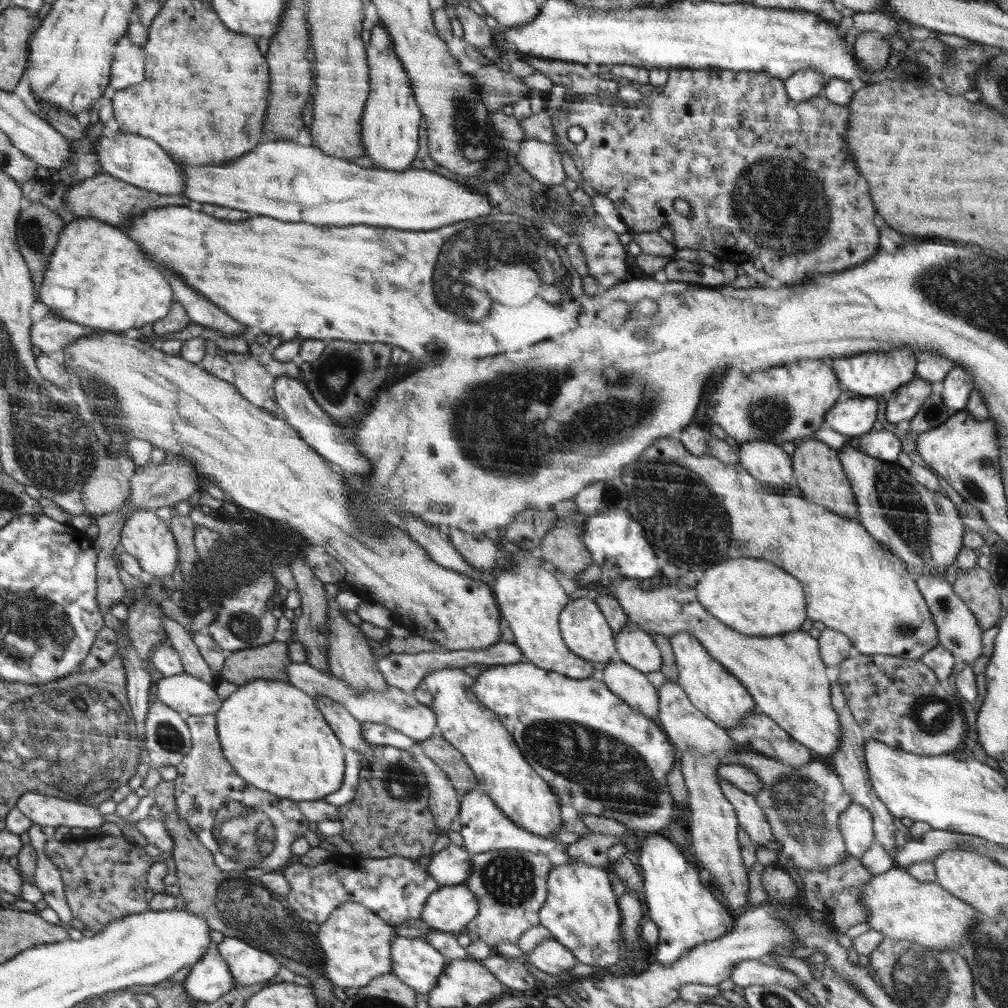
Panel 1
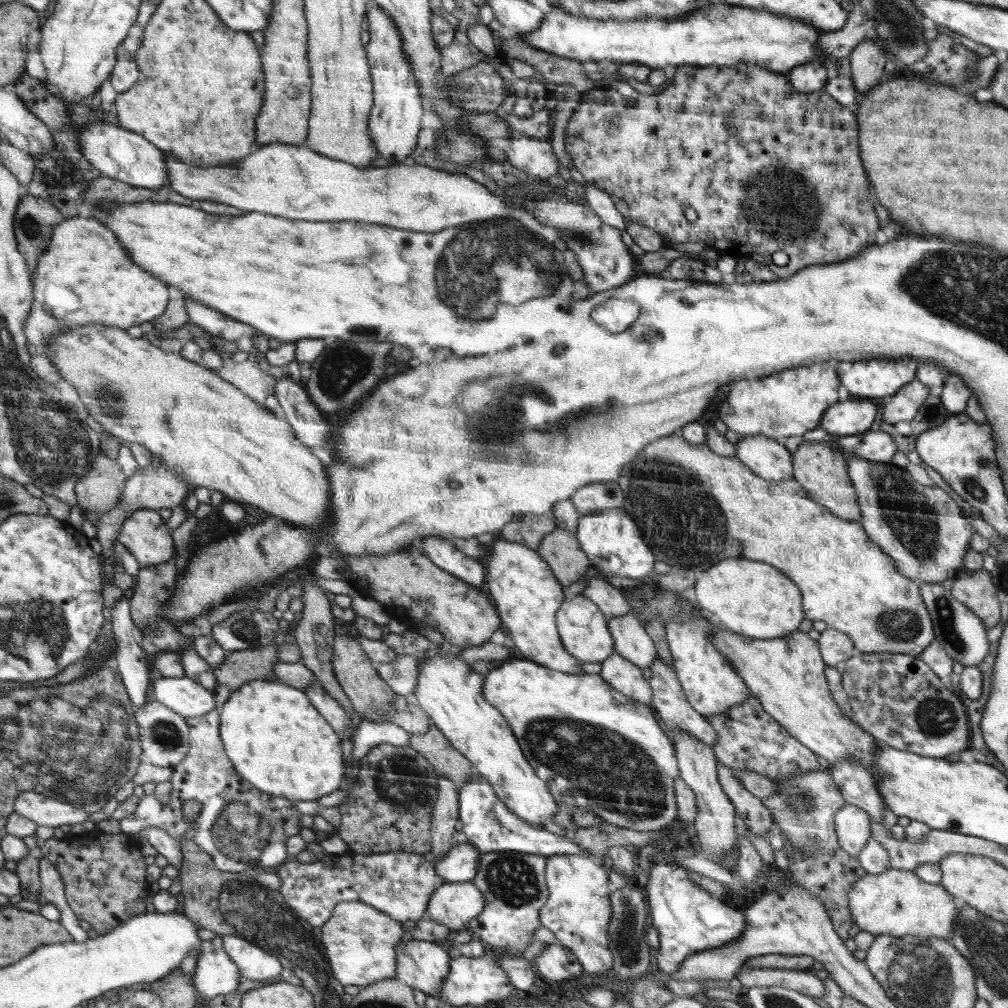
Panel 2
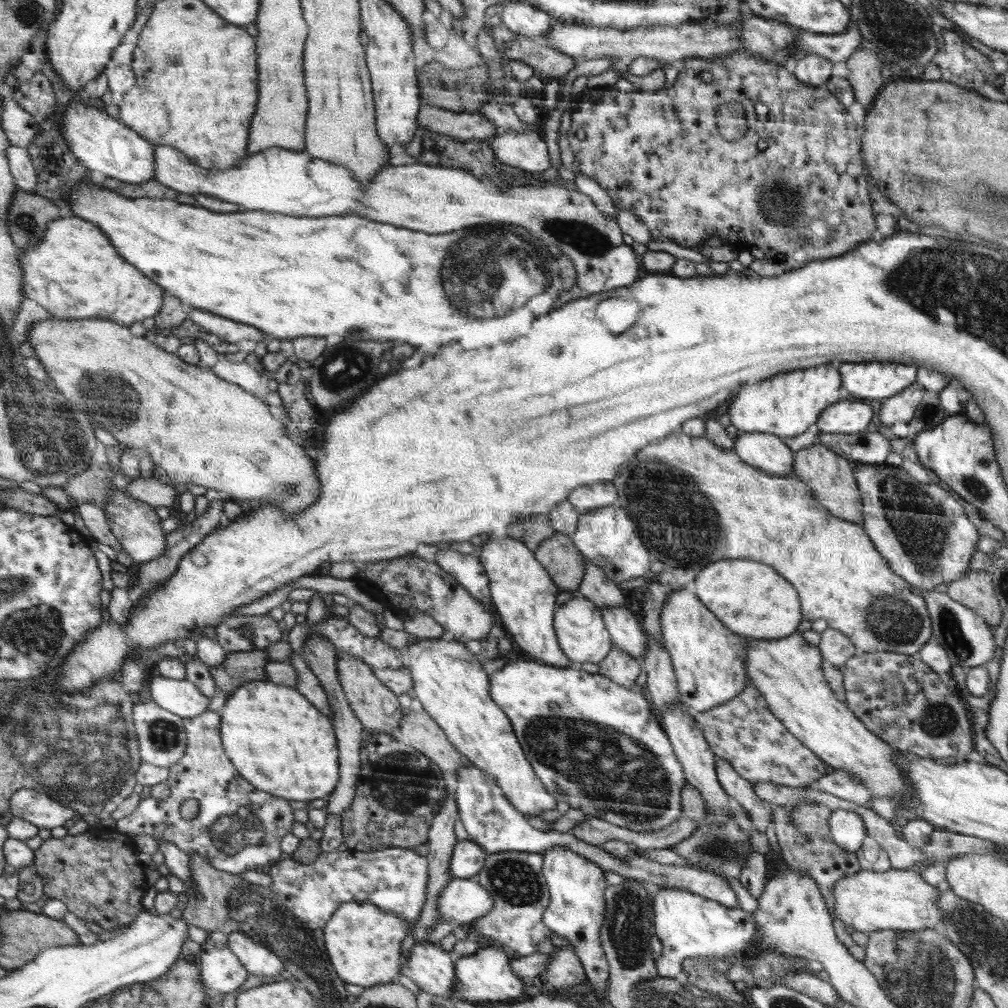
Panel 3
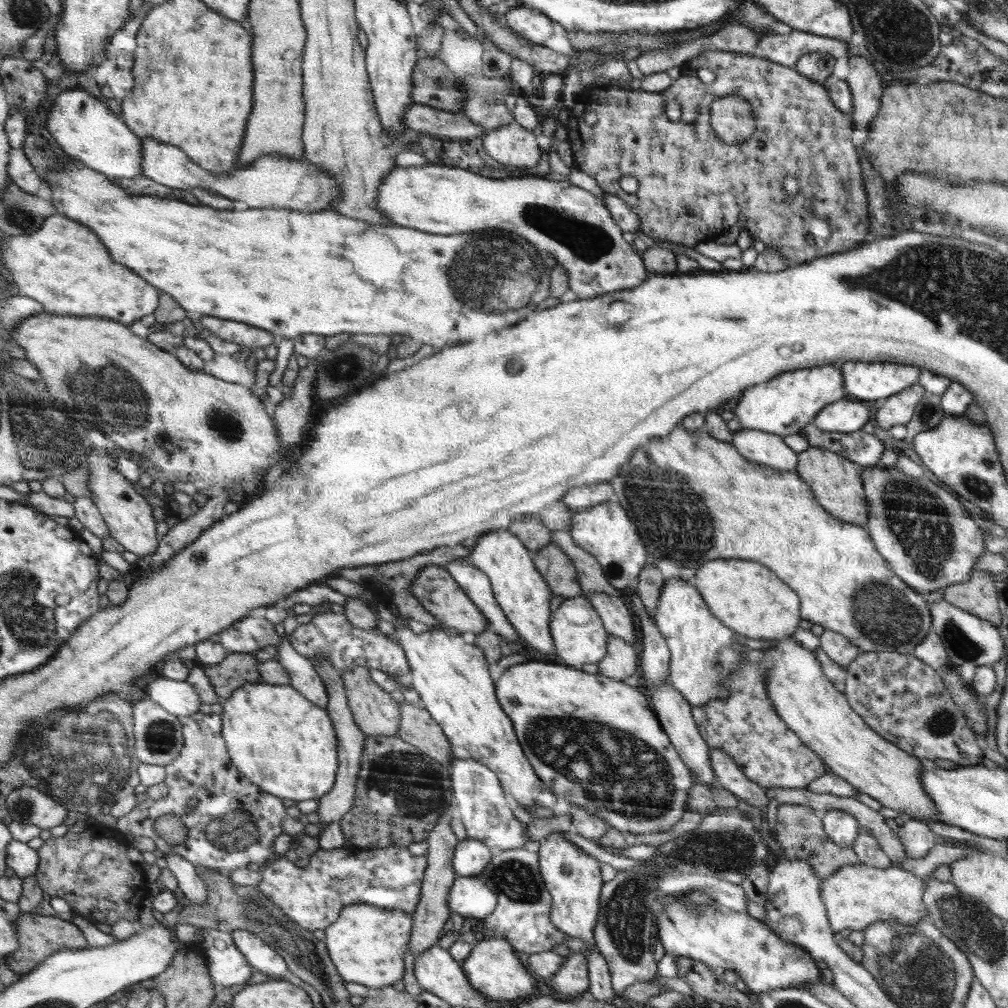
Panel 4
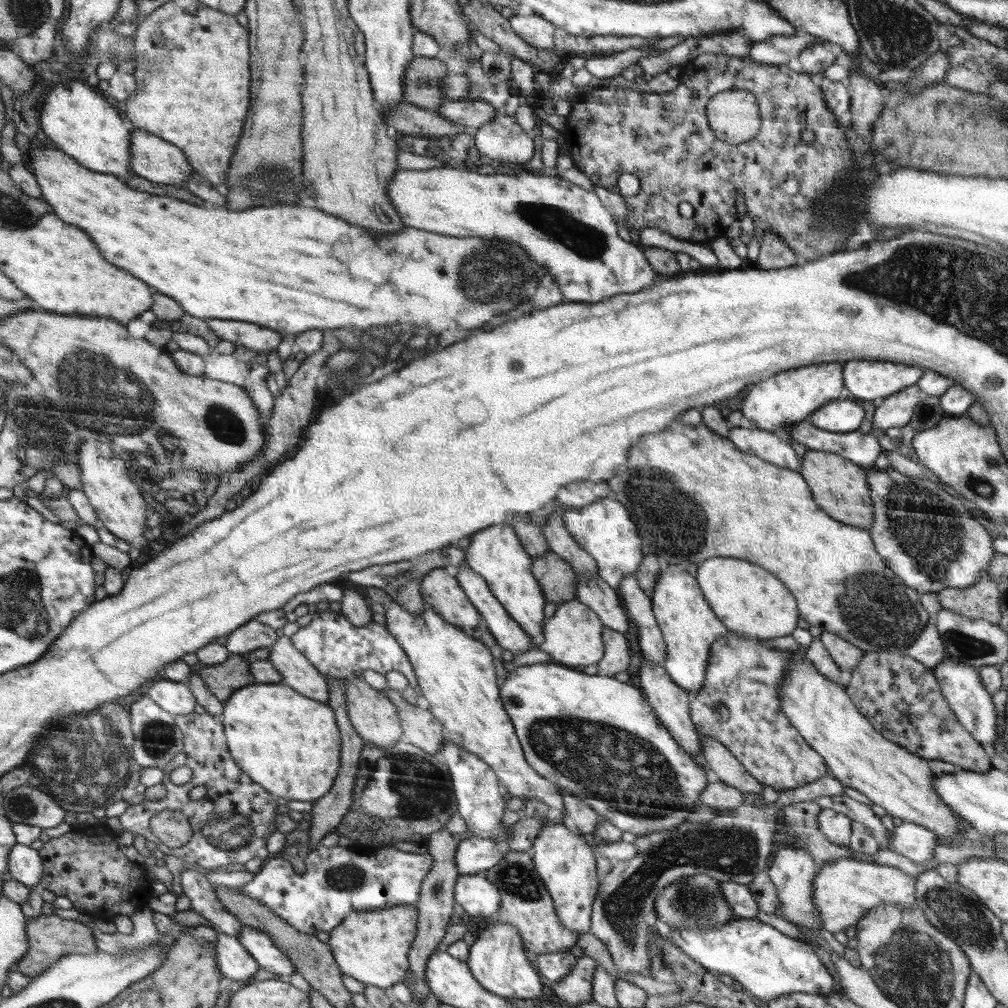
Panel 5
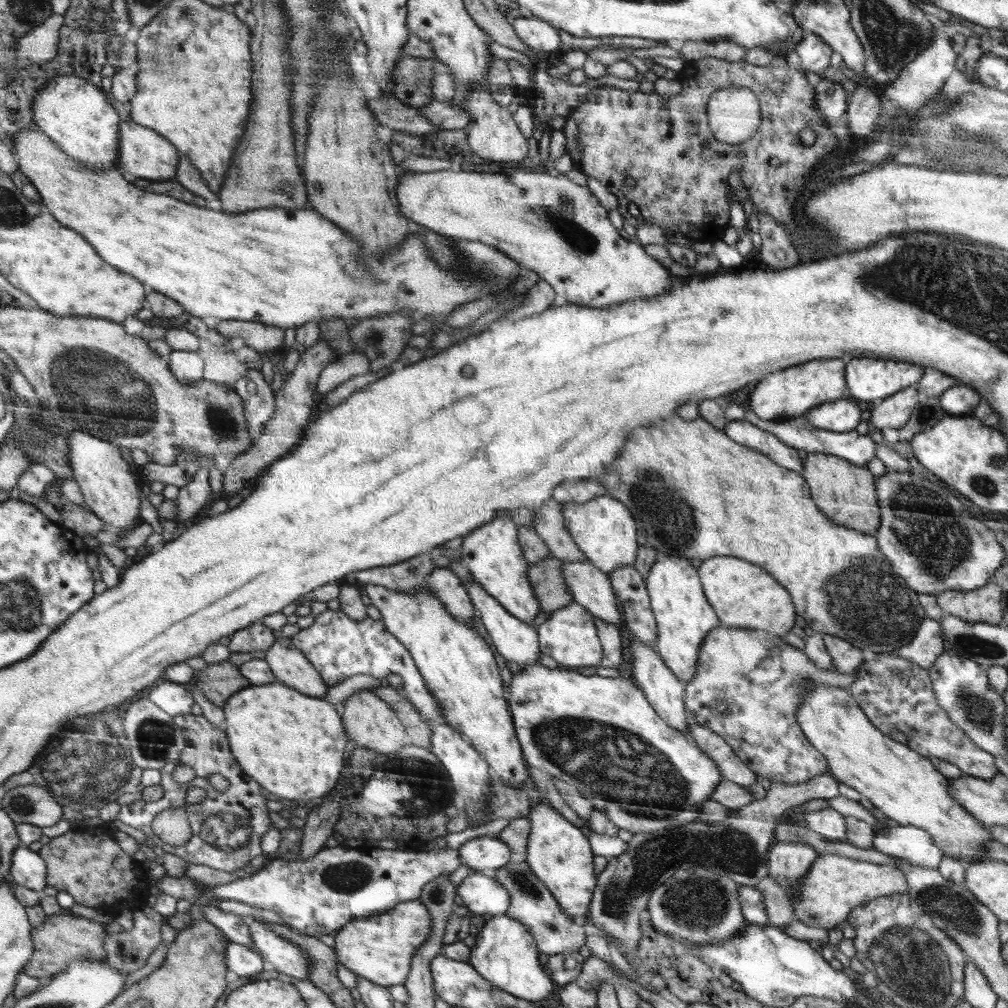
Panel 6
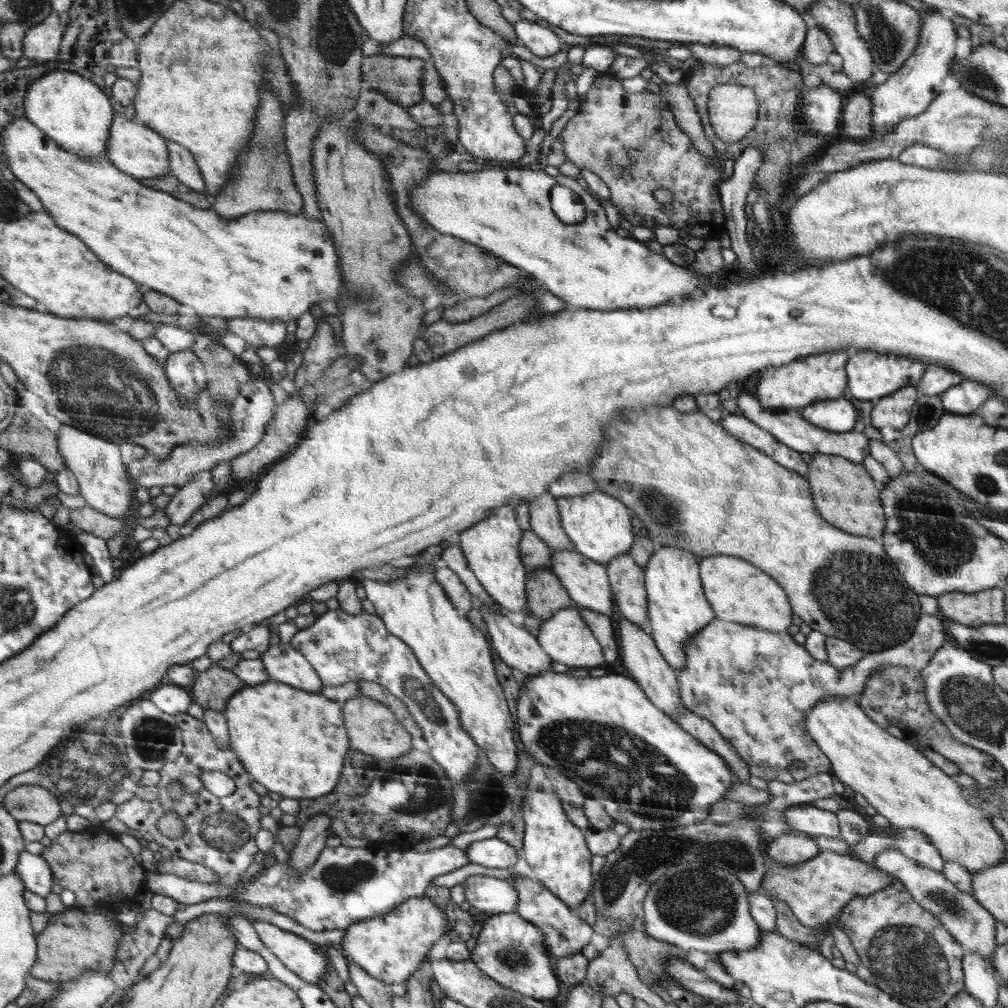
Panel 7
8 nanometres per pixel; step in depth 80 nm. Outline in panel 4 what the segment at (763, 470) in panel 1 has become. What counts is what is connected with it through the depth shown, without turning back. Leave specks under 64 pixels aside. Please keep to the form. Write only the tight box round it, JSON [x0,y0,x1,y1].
[731,428,799,470]

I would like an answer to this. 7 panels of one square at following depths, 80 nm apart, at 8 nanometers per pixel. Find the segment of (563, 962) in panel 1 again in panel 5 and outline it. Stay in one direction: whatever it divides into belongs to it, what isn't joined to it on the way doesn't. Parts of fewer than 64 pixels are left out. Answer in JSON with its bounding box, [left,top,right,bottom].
[552,955,597,1006]

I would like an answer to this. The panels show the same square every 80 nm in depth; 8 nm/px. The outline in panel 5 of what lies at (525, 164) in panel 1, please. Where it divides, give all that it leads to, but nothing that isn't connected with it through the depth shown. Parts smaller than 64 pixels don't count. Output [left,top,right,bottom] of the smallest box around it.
[474,113,534,163]

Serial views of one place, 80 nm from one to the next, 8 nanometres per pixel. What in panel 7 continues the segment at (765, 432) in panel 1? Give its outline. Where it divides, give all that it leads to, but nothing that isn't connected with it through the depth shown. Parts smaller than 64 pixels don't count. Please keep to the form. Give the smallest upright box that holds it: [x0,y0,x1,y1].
[756,350,848,412]

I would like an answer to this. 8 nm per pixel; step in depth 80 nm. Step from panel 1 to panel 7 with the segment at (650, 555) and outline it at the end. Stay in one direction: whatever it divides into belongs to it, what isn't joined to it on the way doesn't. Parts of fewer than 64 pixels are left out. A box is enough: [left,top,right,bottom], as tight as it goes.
[558,490,634,564]

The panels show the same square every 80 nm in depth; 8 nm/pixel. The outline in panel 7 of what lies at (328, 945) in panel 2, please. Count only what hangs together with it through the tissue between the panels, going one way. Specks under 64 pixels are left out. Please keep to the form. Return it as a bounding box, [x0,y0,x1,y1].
[340,895,448,985]

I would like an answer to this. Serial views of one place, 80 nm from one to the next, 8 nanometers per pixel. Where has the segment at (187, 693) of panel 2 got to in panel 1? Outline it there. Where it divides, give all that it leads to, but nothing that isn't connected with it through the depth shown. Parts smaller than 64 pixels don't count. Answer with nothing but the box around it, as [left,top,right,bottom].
[157,672,222,715]

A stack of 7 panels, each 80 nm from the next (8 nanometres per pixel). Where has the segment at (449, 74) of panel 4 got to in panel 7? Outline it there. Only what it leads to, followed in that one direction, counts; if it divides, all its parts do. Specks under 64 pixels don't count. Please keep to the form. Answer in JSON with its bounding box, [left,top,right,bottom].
[362,55,423,108]

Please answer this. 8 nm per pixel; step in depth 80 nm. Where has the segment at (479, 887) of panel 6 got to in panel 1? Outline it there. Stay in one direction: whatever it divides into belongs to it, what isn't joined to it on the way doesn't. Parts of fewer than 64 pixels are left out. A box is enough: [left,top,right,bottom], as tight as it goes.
[420,885,477,933]

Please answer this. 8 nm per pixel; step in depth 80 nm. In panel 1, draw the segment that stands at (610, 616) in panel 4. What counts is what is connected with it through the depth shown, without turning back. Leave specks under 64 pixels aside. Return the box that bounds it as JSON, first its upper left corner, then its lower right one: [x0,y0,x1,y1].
[614,618,663,674]

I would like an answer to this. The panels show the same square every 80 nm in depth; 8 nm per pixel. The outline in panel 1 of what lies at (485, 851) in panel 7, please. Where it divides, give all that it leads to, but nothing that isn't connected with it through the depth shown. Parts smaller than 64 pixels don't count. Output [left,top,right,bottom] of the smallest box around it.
[427,844,472,886]

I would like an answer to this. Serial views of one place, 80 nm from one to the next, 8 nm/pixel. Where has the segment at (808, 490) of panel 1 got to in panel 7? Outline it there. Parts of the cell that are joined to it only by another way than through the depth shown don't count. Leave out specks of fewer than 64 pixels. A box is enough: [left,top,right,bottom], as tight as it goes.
[806,454,887,539]

